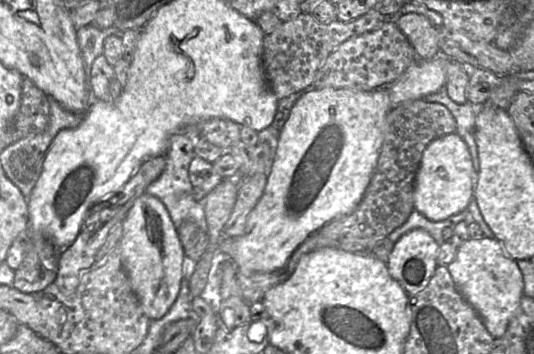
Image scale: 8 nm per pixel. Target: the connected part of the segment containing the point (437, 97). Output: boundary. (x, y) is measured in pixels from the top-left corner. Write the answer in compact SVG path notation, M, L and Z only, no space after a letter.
M442 88L434 94L426 96L422 100L444 105L452 113L457 124L456 133L460 135L462 139L466 142L473 160L474 171L478 173L479 159L477 144L475 140L475 125L478 107L481 107L483 105L474 105L468 101L464 104L456 104L447 95L445 88Z

